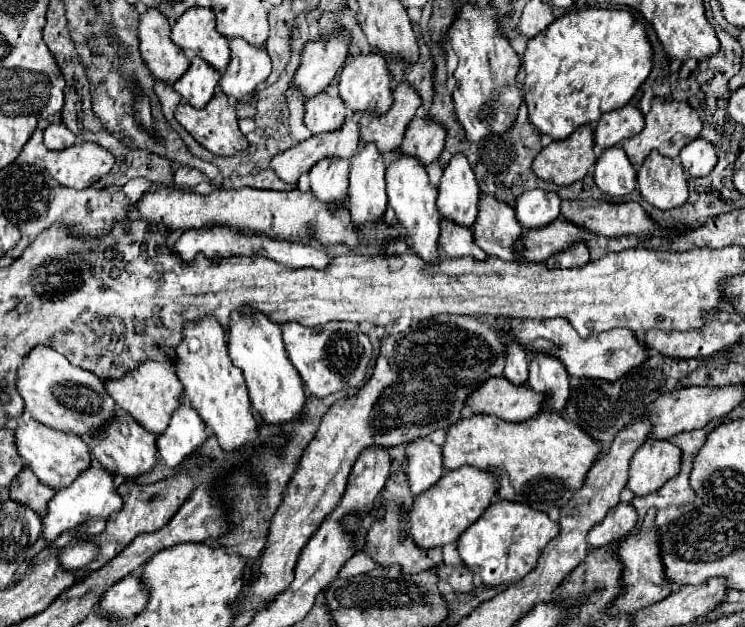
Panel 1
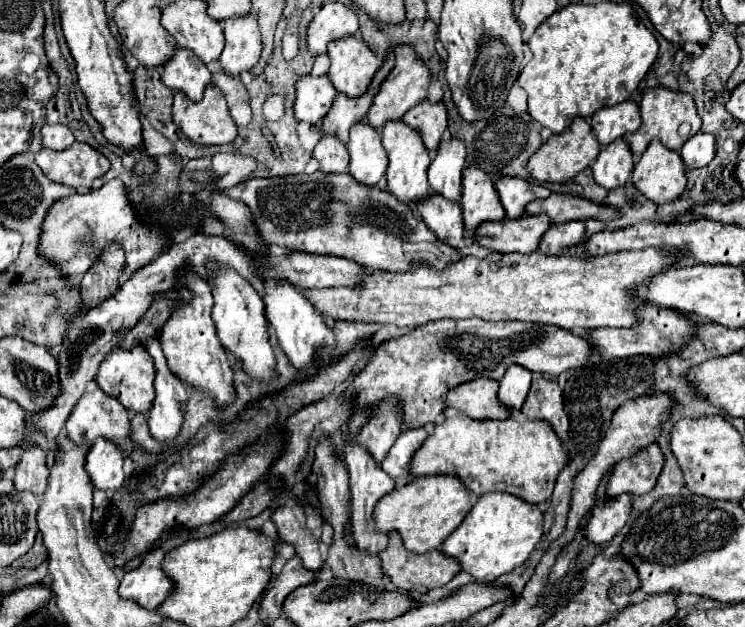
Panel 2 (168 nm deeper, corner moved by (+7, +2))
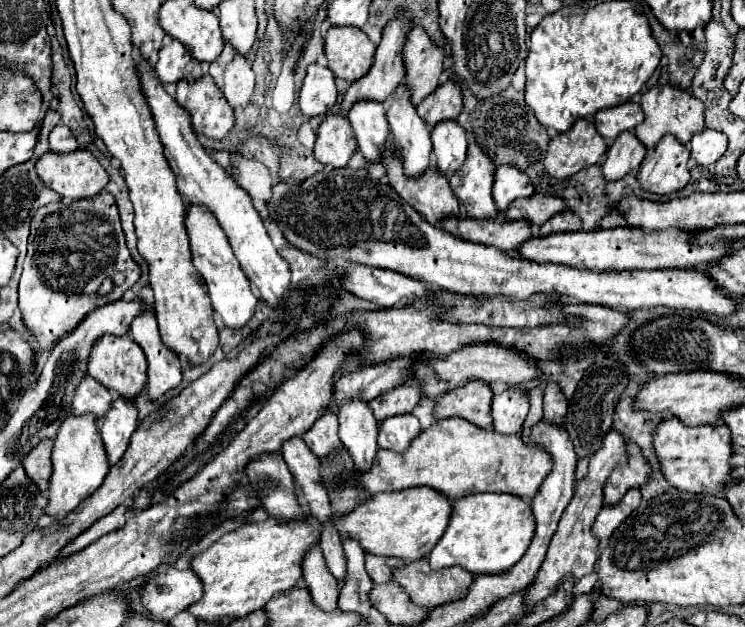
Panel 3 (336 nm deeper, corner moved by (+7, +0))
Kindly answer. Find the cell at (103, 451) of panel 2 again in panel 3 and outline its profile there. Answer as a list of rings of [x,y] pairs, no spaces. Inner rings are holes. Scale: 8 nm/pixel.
[[[116,398],[112,402],[112,410],[104,416],[102,428],[100,428],[100,436],[102,436],[110,466],[120,462],[120,458],[124,456],[136,426],[138,426],[138,412],[134,408],[134,402]]]

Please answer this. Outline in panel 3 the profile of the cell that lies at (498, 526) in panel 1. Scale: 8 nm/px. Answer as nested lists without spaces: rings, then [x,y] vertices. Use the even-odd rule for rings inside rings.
[[[470,494],[454,502],[450,524],[438,540],[428,560],[432,570],[462,566],[472,574],[504,574],[510,570],[532,542],[536,520],[526,500],[514,494]]]

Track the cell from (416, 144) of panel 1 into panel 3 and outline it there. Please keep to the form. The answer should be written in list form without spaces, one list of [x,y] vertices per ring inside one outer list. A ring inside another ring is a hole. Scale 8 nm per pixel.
[[[452,80],[438,86],[430,96],[426,96],[416,106],[416,112],[428,124],[428,128],[434,128],[444,120],[456,120],[460,110],[462,110],[462,92],[460,86],[454,84]]]

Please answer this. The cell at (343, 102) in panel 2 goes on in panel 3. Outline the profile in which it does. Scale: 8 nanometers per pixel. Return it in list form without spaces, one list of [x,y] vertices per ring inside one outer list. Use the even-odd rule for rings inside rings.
[[[398,16],[398,18],[394,18],[386,24],[386,28],[382,30],[382,42],[378,44],[378,50],[376,50],[376,56],[374,56],[374,64],[372,64],[370,72],[364,78],[360,78],[360,82],[350,84],[350,88],[344,94],[344,100],[340,104],[340,116],[346,118],[350,108],[360,100],[384,102],[386,98],[390,98],[390,94],[394,94],[396,86],[406,76],[406,70],[404,70],[404,64],[402,64],[402,44],[404,44],[404,38],[406,38],[408,32],[410,32],[410,18],[408,16]]]

